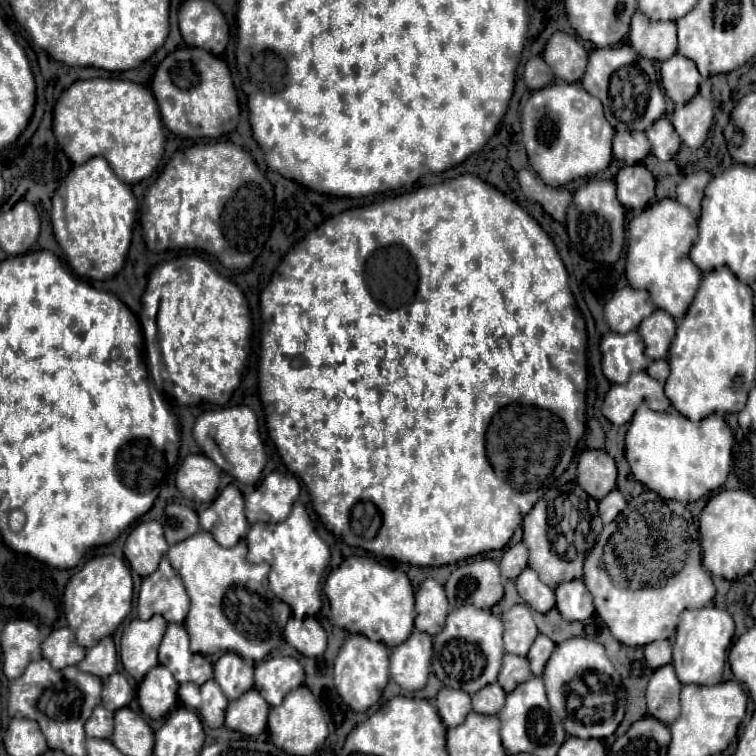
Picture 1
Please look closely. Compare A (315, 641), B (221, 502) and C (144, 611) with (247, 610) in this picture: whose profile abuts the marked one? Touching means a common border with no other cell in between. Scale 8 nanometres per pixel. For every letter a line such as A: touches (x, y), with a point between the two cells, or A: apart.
A: touches (284, 627)
B: touches (218, 541)
C: touches (183, 585)

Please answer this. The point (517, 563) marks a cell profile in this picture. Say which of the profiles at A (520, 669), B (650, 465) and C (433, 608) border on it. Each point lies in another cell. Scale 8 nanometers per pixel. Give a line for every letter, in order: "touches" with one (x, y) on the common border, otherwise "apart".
A: apart
B: apart
C: apart

